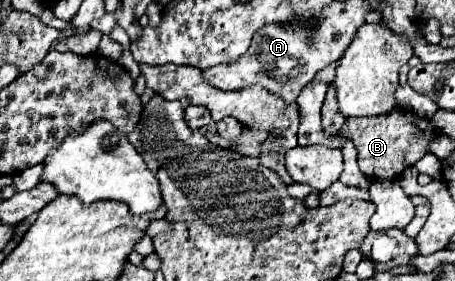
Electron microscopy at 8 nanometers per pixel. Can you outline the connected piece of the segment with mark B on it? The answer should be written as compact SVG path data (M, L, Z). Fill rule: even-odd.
M399 108L383 116L349 117L341 128L341 134L351 138L357 146L357 162L361 172L371 180L383 180L399 176L403 168L413 166L419 158L423 158L427 152L427 142L433 134L437 134L437 130L429 120Z

